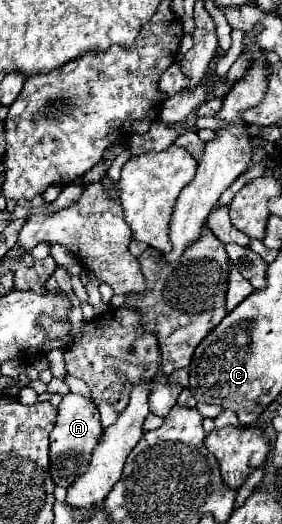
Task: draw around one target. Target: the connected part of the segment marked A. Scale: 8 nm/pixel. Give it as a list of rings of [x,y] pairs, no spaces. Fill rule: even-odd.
[[[75,393],[65,395],[59,405],[55,429],[51,431],[51,455],[49,457],[51,457],[51,477],[55,485],[69,487],[75,483],[79,475],[85,473],[91,461],[93,447],[99,443],[101,435],[103,435],[103,427],[101,427],[99,411],[95,403],[83,395],[75,395]]]

